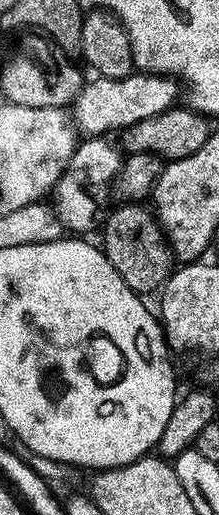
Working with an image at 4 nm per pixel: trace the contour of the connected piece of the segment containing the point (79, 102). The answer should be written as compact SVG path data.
M132 72L124 78L100 78L84 81L83 90L73 103L73 125L83 136L111 136L149 116L172 109L180 101L181 86L176 79L162 74Z

